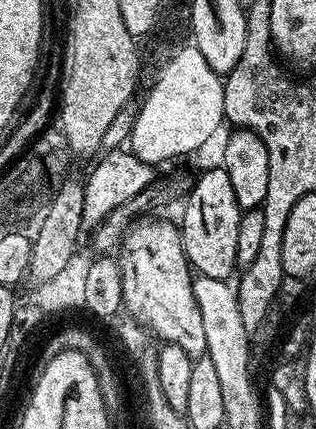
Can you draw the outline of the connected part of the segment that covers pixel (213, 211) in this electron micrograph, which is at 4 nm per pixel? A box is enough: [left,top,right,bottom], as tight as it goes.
[181,168,241,279]

